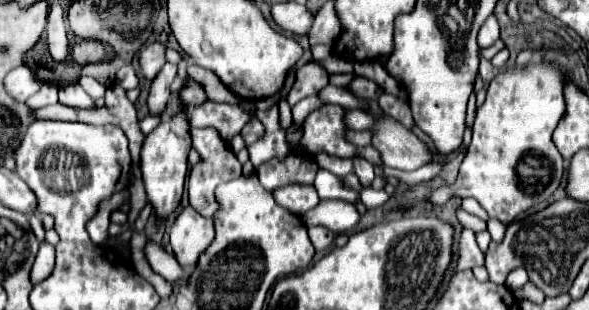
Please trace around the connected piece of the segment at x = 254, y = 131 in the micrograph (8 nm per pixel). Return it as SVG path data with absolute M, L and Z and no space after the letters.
M253 118L249 124L245 124L245 128L243 128L243 132L241 132L241 136L245 138L246 146L263 138L263 134L265 134L265 128L257 118Z

